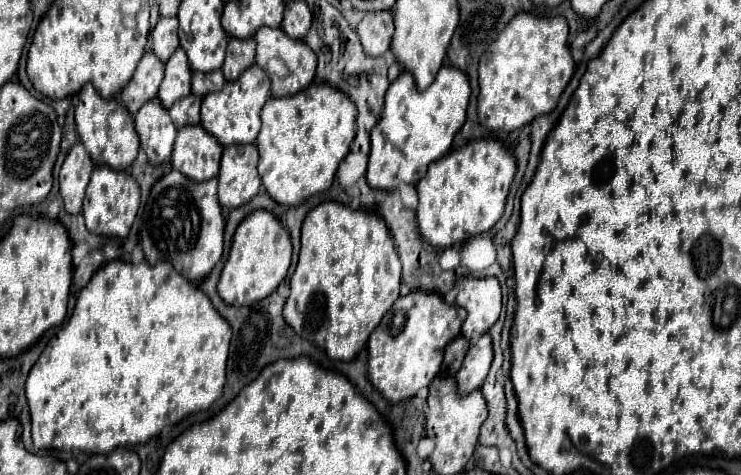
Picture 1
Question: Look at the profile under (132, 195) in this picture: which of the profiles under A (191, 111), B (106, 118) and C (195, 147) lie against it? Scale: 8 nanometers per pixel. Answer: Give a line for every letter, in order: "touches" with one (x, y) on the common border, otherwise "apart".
A: apart
B: touches (111, 168)
C: apart

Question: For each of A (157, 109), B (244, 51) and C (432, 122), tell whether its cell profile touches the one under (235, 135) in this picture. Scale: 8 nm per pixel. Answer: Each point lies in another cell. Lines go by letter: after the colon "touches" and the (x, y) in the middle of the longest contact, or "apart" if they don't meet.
A: apart
B: touches (240, 73)
C: apart

